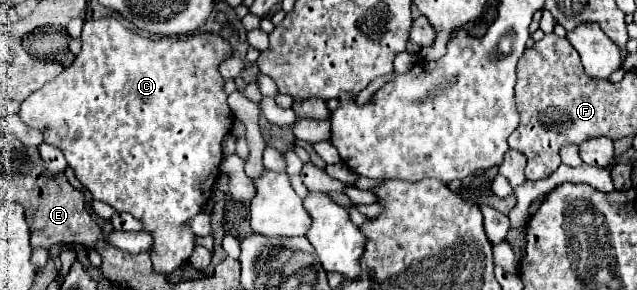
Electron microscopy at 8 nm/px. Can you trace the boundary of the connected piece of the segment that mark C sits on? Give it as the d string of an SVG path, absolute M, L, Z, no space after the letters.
M113 16L85 20L81 52L73 64L21 104L21 120L43 132L45 142L39 144L39 152L49 172L65 170L67 158L67 164L75 170L93 199L143 222L144 231L154 238L151 260L156 272L171 274L195 248L193 232L185 222L199 214L201 206L211 198L223 160L221 142L233 126L233 114L223 90L225 78L219 74L219 64L231 54L231 44L209 32L179 38L159 36L153 40L131 32Z

